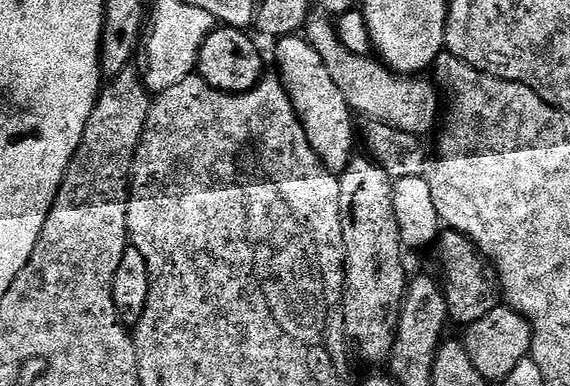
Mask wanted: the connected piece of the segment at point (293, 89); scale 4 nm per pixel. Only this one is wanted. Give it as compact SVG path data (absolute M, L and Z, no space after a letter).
M293 35L279 38L276 45L276 65L280 68L278 80L288 93L290 103L306 131L306 139L314 149L314 155L337 175L354 159L352 153L352 137L354 141L354 111L346 103L342 91L330 79L330 71L326 71L326 63L322 63L322 55L314 51L303 36Z

